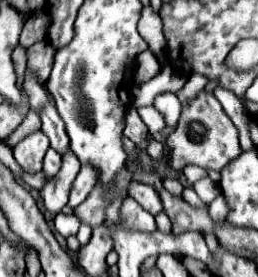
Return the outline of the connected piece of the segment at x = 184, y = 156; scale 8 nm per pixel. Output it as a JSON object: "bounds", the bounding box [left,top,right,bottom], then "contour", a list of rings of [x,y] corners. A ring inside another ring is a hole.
{"bounds":[167,90,241,172],"contour":[[[201,90],[191,102],[183,106],[177,128],[167,136],[167,164],[173,170],[183,170],[185,166],[201,166],[205,170],[221,172],[231,160],[241,154],[239,134],[235,124],[225,114],[221,102],[213,96],[213,92]]]}

